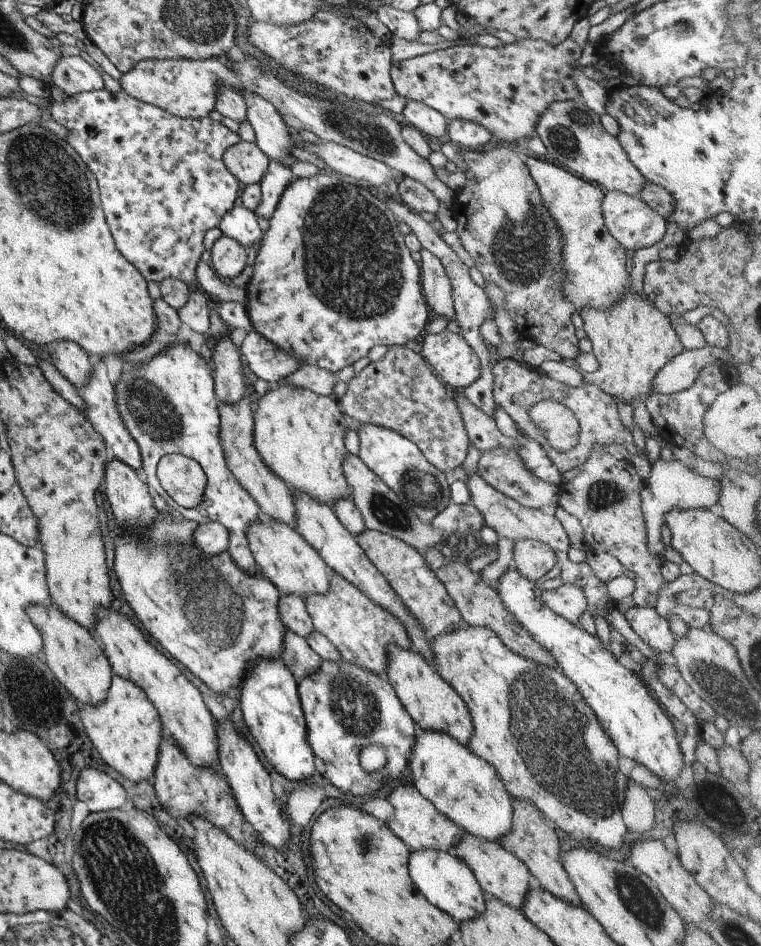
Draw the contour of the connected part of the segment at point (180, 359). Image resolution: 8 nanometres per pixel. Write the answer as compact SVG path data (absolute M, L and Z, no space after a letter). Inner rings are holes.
M171 343L149 357L145 364L120 372L119 379L112 385L121 422L140 450L140 468L145 474L145 483L163 498L169 511L199 525L204 522L222 524L228 532L226 550L232 561L250 575L257 573L246 541L246 528L249 523L259 521L261 512L225 464L219 436L219 402L214 395L214 381L205 360L187 343ZM171 453L193 459L206 476L201 502L193 508L186 509L173 502L156 479L158 460Z

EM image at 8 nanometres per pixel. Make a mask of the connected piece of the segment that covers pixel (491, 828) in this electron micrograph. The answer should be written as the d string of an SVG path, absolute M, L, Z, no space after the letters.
M418 730L412 751L409 753L407 770L411 784L416 788L416 791L429 800L437 812L446 816L461 831L483 840L498 842L498 838L504 835L512 825L510 794L499 780L496 770L482 758L475 756L465 745L459 744L457 739L452 736L439 731Z

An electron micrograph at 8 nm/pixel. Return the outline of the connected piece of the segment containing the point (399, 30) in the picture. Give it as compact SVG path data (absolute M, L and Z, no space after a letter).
M380 5L375 9L375 14L383 26L397 38L417 41L421 32L414 12L404 12L393 9L389 5Z

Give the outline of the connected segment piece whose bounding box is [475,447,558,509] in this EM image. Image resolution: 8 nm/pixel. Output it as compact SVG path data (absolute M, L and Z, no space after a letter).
M501 447L480 453L480 457L476 462L475 472L491 488L502 492L506 497L512 498L521 506L532 509L539 509L541 506L557 507L558 485L539 480L530 470L527 470L523 460L514 449Z

